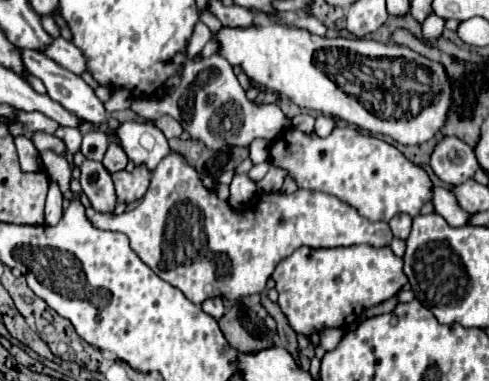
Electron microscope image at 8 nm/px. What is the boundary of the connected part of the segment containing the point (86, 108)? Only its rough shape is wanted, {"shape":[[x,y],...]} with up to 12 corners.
{"shape":[[20,50],[24,66],[68,112],[108,132],[104,104],[76,74],[36,50]]}

